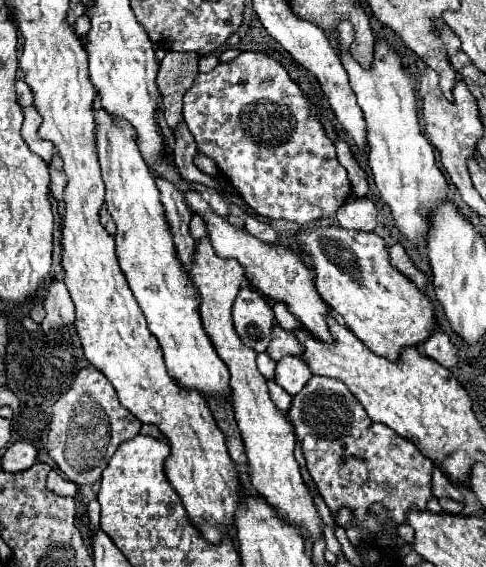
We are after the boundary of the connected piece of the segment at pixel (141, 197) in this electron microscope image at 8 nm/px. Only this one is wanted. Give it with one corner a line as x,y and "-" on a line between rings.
93,109
93,115
97,123
97,155
105,181
105,203
117,225
115,253
119,267
147,319
149,331
157,337
163,349
167,371
187,389
199,389
207,395
213,393
231,399
229,371
203,329
197,289
193,287
187,269
177,259
173,235
159,201
159,189
153,173
137,151
135,131
129,123
113,121
103,109

